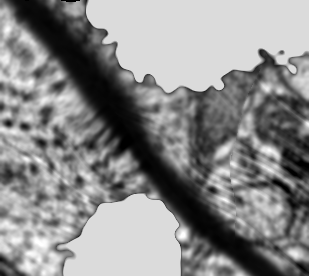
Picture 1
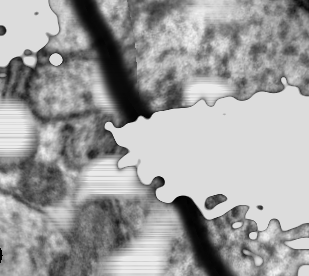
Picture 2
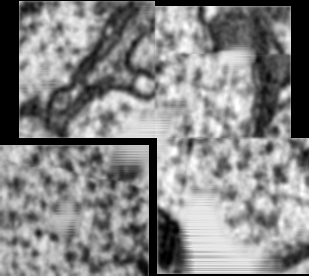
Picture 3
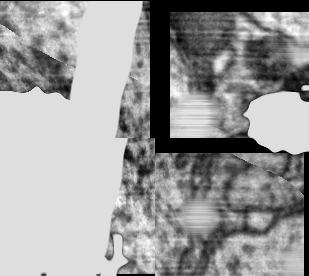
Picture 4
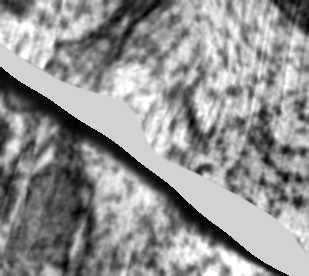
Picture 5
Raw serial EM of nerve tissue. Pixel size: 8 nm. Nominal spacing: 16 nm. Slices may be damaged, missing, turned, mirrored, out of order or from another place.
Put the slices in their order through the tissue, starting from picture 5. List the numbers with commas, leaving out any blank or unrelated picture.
5, 4, 3, 2, 1

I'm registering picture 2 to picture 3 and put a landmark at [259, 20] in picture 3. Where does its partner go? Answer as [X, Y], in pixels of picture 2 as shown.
[80, 254]

